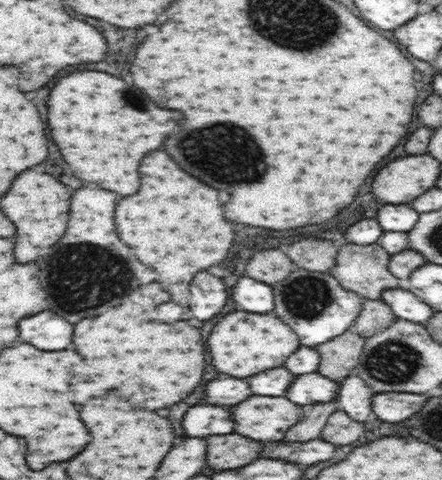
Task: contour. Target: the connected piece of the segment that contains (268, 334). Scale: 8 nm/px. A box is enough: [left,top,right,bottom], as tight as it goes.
[208,311,300,377]

